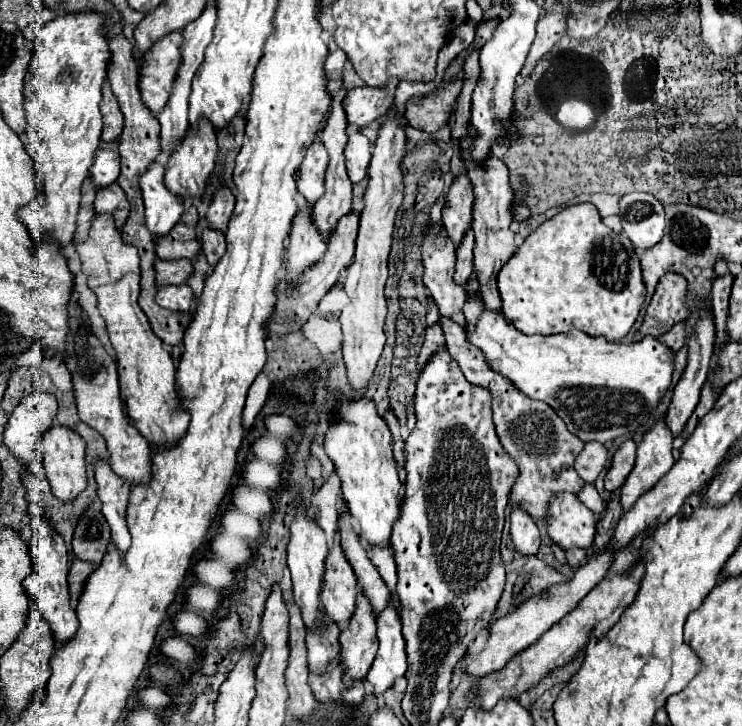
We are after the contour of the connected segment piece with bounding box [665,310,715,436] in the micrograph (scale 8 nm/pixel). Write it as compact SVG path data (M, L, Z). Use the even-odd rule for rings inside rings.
M701 310L701 318L699 318L699 322L693 328L693 336L689 338L689 362L687 362L687 368L685 368L679 384L675 386L675 394L673 394L669 412L665 416L665 424L669 426L673 436L681 436L683 434L683 428L685 428L687 420L691 418L697 402L699 402L699 394L701 394L701 388L703 388L703 384L707 380L709 364L711 364L711 358L713 358L713 342L715 342L713 316L707 310Z

